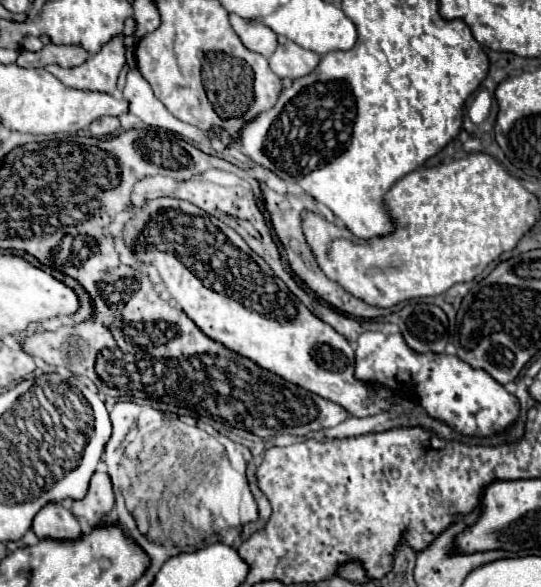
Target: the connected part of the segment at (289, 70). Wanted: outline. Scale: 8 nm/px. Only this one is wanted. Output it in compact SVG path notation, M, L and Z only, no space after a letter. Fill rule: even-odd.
M292 41L278 45L276 51L268 57L270 69L278 77L288 77L288 79L298 79L298 77L312 73L314 67L318 65L318 61L320 61L318 53L308 51Z

